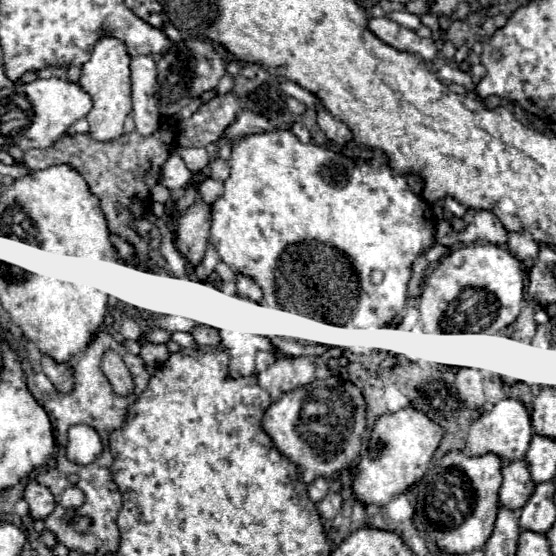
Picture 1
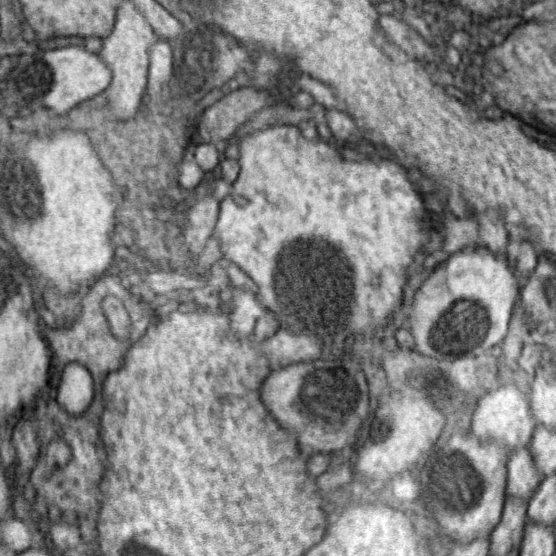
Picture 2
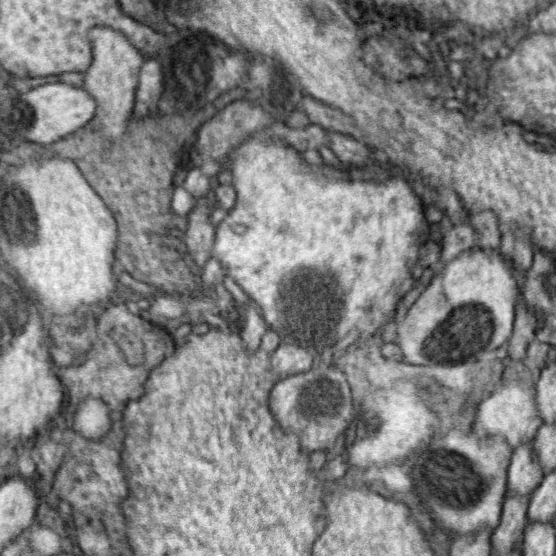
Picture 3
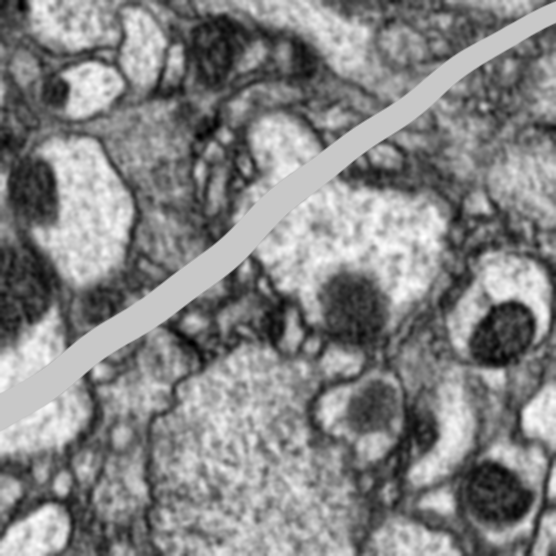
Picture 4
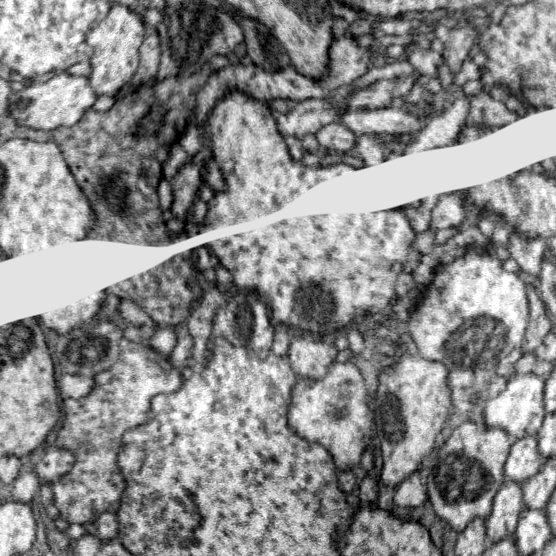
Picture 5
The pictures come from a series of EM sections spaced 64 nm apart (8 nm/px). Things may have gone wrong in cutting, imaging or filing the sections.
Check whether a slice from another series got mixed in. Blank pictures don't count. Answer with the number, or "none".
none

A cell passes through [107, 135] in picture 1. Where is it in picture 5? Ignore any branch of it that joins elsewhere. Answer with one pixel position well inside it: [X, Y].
[118, 40]

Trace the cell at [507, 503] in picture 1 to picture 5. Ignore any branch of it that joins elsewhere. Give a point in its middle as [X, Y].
[524, 462]

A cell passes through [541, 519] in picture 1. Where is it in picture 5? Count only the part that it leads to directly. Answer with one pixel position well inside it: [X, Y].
[537, 490]

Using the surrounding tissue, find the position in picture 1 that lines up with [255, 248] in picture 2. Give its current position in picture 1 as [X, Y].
[255, 251]

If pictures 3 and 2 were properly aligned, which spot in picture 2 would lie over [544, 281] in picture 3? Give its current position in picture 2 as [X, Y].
[545, 282]

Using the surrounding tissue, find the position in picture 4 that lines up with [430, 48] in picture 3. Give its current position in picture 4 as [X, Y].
[454, 29]

